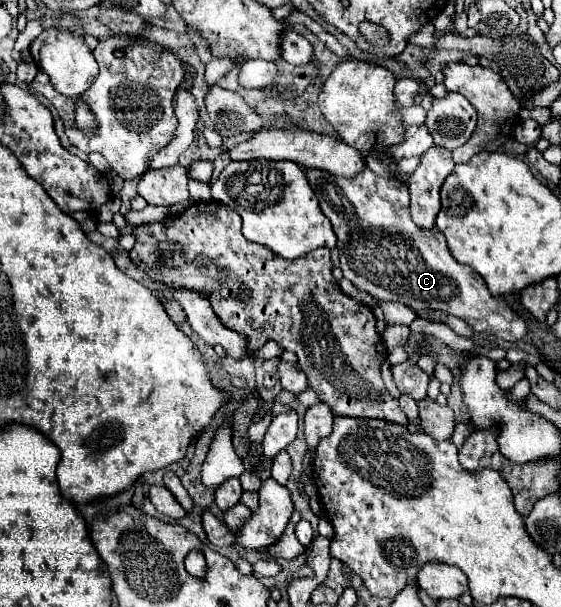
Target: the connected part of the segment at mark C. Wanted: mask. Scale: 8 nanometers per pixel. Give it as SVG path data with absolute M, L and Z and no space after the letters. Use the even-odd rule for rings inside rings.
M368 167L350 179L336 177L318 169L308 169L308 181L314 193L318 195L322 213L330 219L334 233L338 237L342 273L358 289L368 291L370 295L382 301L404 303L414 311L422 311L422 309L444 311L448 315L464 319L474 329L474 333L494 333L496 337L506 341L518 341L526 335L524 319L518 317L502 297L490 297L490 291L486 289L482 277L478 277L478 273L474 273L470 267L458 263L452 257L446 245L446 237L442 237L442 233L436 227L422 229L414 225L410 217L410 197L406 185L394 179L380 177Z

